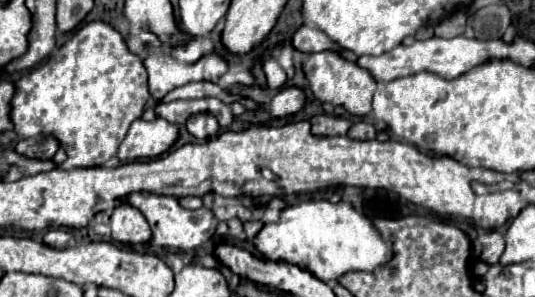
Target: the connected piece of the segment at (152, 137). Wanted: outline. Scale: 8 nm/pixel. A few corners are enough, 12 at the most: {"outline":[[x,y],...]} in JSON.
{"outline":[[160,117],[136,119],[118,149],[124,163],[154,159],[178,139]]}

